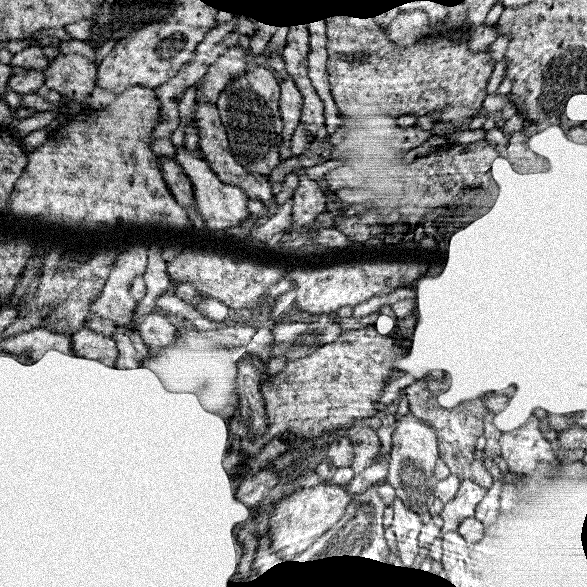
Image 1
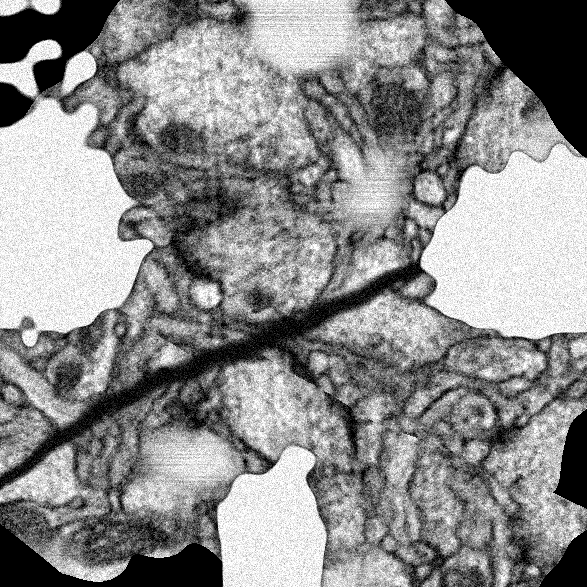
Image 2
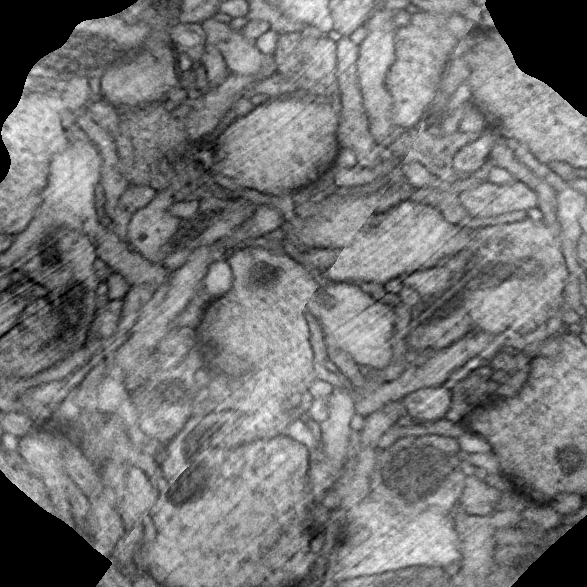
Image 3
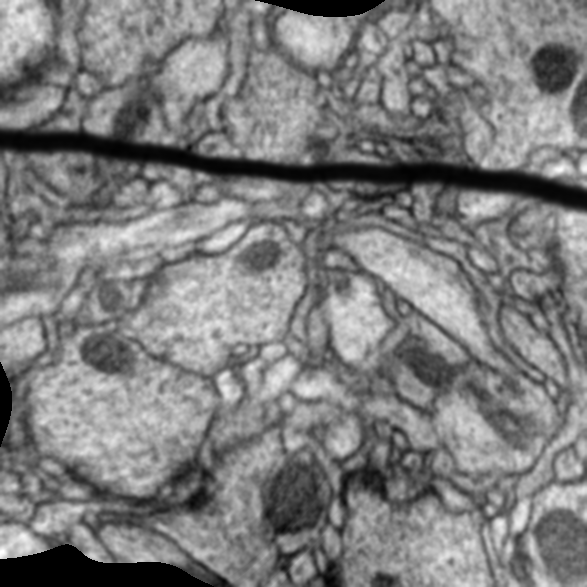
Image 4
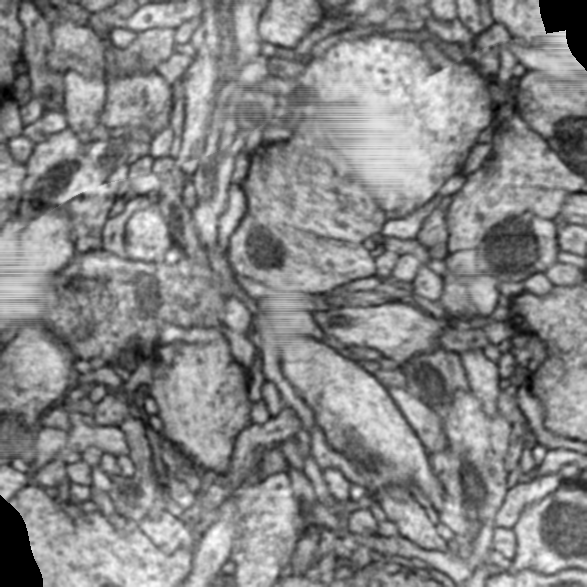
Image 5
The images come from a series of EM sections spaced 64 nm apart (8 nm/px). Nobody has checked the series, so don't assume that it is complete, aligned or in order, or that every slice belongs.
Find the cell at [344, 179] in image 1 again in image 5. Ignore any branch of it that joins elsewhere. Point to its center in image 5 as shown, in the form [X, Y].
[485, 293]

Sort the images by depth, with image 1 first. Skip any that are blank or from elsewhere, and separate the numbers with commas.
1, 2, 3, 4, 5

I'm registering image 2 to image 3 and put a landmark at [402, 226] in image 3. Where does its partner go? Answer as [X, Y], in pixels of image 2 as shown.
[402, 345]

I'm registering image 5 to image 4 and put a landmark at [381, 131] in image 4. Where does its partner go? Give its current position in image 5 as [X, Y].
[140, 422]

